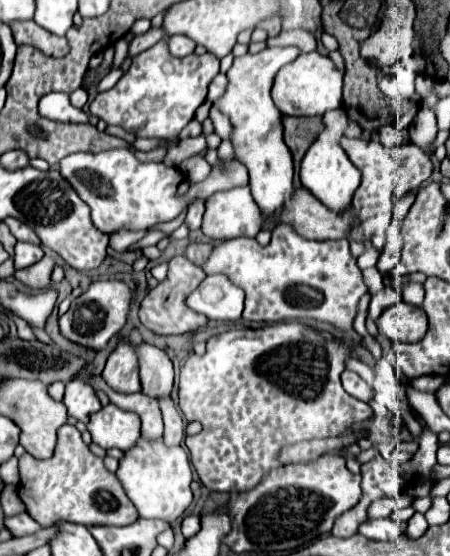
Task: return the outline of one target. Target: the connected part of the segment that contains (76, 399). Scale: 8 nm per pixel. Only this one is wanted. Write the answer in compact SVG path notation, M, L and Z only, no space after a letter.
M83 380L67 382L63 402L67 406L69 416L77 418L79 422L85 422L85 416L91 416L93 412L101 410L101 402L97 400L93 388Z

